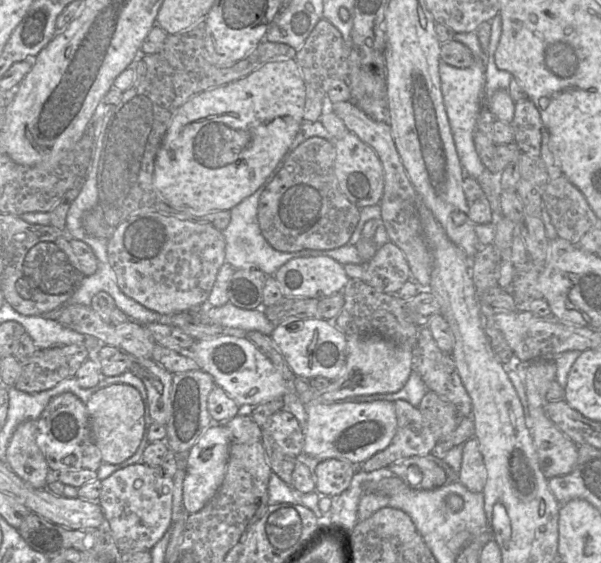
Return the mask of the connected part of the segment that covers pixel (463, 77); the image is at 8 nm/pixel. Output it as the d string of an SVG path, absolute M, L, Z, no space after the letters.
M476 32L455 33L454 39L466 45L473 54L474 62L469 68L456 68L439 62L439 75L441 81L441 91L447 117L451 127L455 147L461 162L461 165L467 176L477 179L483 188L493 212L493 219L503 217L503 211L500 204L500 193L503 191L501 182L495 173L491 172L481 161L474 144L474 131L477 125L479 111L485 102L485 72L487 66L487 53L480 45Z

